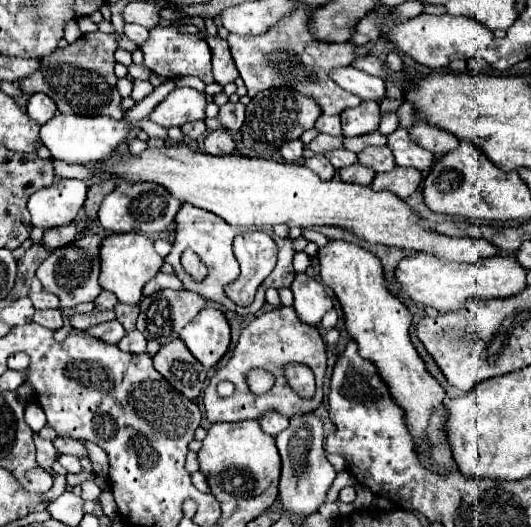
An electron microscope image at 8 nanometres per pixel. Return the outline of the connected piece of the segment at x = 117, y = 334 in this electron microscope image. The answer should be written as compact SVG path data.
M114 319L114 321L106 321L106 323L102 323L102 325L94 325L94 327L90 329L90 333L92 333L94 337L106 341L106 343L118 343L118 341L126 335L126 331L122 329L122 325L120 325L116 319Z

